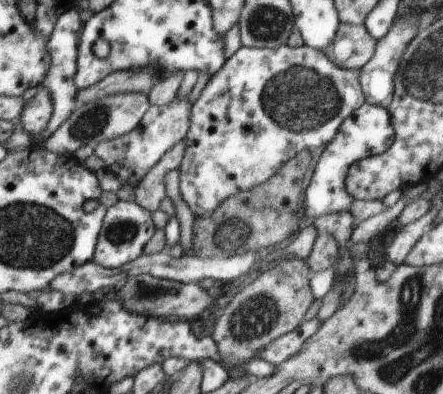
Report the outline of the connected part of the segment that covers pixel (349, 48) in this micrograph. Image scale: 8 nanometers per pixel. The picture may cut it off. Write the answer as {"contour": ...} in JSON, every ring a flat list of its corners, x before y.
{"contour":[[340,23,334,41,324,53,338,67,360,70,372,59,376,44,365,24]]}

